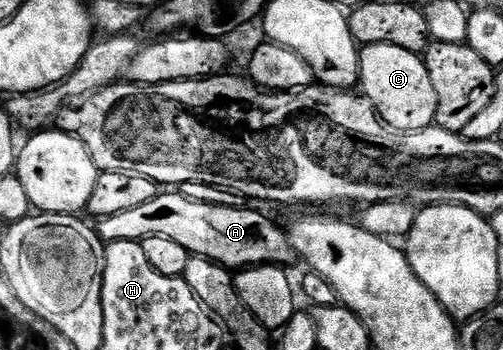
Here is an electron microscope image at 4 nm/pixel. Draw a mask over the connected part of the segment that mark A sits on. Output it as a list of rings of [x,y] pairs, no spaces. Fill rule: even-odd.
[[[163,190],[149,202],[142,203],[131,210],[113,214],[100,219],[97,224],[100,240],[107,244],[113,242],[142,242],[145,238],[170,238],[185,246],[185,250],[191,256],[200,256],[206,260],[212,260],[214,264],[221,264],[232,270],[254,268],[256,266],[287,266],[291,259],[296,259],[297,253],[291,245],[290,235],[283,232],[267,216],[254,212],[249,206],[231,208],[229,205],[207,204],[205,201],[195,201],[191,197],[185,197],[178,190]]]

